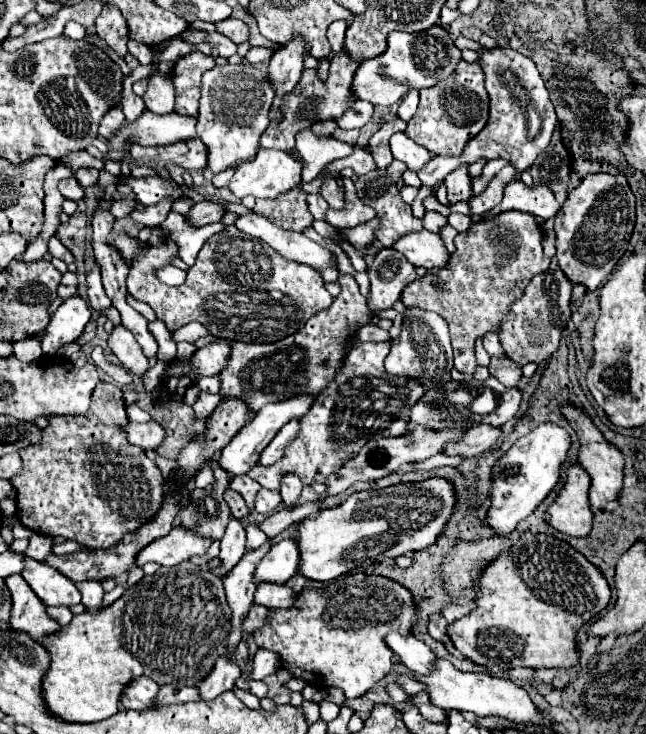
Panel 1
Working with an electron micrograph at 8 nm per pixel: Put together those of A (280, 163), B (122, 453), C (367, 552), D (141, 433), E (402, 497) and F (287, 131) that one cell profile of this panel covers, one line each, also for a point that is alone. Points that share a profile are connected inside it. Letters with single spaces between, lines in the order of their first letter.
A
B
C E
D
F

